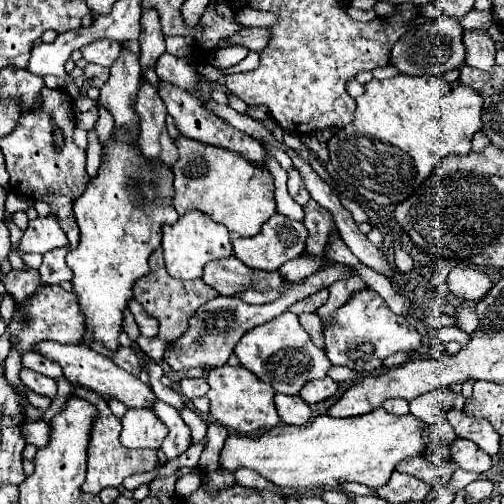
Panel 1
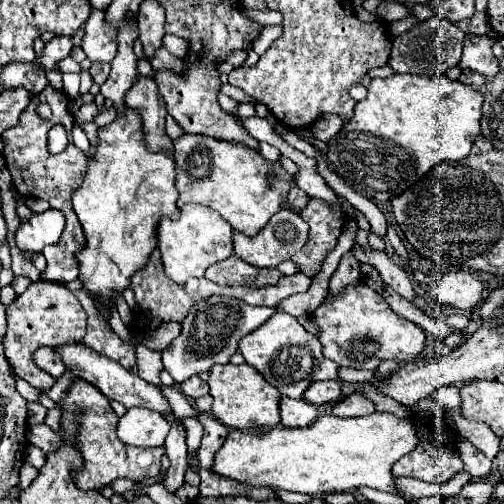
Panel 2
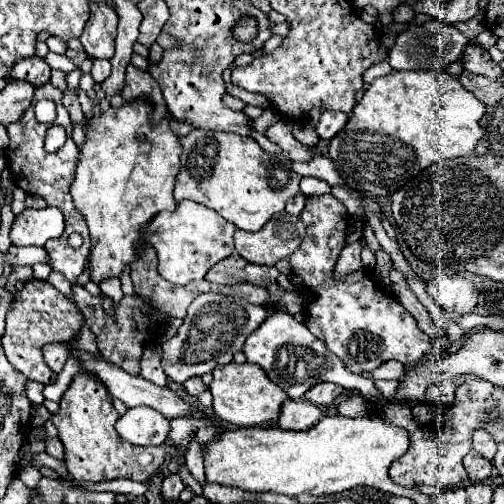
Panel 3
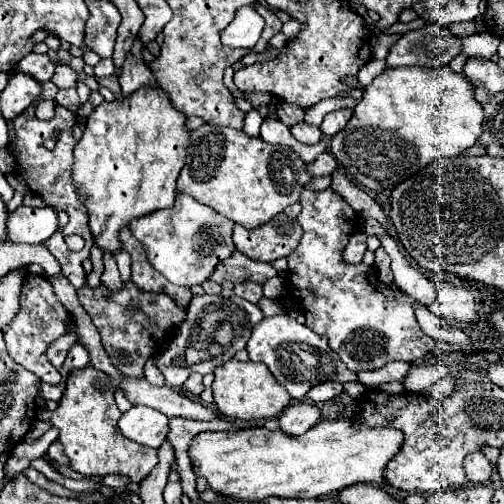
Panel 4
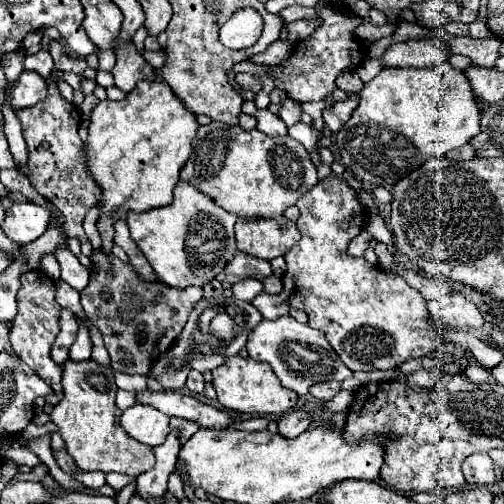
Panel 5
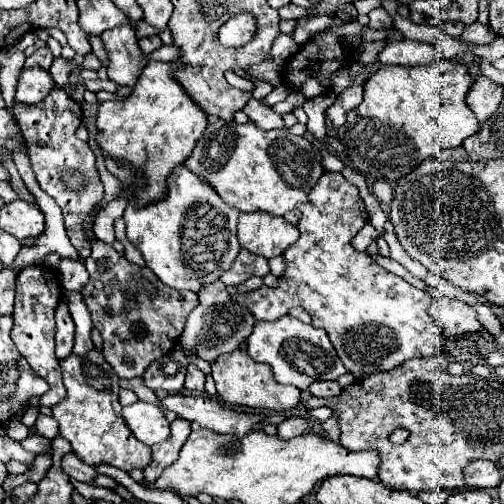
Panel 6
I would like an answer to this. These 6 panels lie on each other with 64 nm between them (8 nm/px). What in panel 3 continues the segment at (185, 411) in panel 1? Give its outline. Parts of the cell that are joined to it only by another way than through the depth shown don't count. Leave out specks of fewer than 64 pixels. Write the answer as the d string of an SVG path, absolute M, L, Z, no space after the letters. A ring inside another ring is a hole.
M192 434L188 448L186 448L186 468L192 472L192 476L204 484L206 476L204 476L204 460L202 460L202 452L200 452L200 444L196 440L196 436Z

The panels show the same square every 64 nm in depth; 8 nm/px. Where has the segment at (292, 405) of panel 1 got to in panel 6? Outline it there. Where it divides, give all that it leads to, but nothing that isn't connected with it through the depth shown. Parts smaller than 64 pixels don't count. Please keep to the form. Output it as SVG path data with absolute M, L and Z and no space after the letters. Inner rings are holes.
M290 416L282 424L278 424L278 436L282 440L290 440L308 432L308 420L302 416Z

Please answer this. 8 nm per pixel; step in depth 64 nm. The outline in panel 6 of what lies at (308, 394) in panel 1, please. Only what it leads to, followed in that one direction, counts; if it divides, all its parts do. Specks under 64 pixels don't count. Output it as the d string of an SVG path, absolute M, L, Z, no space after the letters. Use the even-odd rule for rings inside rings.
M314 382L314 384L310 384L308 390L318 398L334 398L334 396L340 396L340 392L342 392L338 382Z

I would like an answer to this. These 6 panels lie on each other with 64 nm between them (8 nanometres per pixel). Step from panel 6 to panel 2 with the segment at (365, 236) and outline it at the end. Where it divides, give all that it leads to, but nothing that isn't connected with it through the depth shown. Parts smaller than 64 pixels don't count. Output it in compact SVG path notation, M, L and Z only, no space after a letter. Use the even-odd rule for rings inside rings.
M352 252L344 254L342 260L340 260L340 266L338 270L332 274L330 278L330 292L334 296L338 296L348 284L356 284L360 280L360 270L358 270L360 262L354 258Z

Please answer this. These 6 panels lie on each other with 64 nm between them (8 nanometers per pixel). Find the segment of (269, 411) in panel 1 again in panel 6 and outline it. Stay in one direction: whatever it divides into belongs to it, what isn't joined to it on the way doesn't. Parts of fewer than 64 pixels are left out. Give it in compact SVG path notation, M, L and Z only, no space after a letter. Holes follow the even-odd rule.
M236 350L232 354L220 356L220 360L216 360L212 364L212 378L216 382L218 396L226 404L248 406L254 410L288 412L288 410L294 410L300 402L300 390L298 388L278 384L276 378L272 376L272 368L268 368L268 364L254 362L244 350Z

